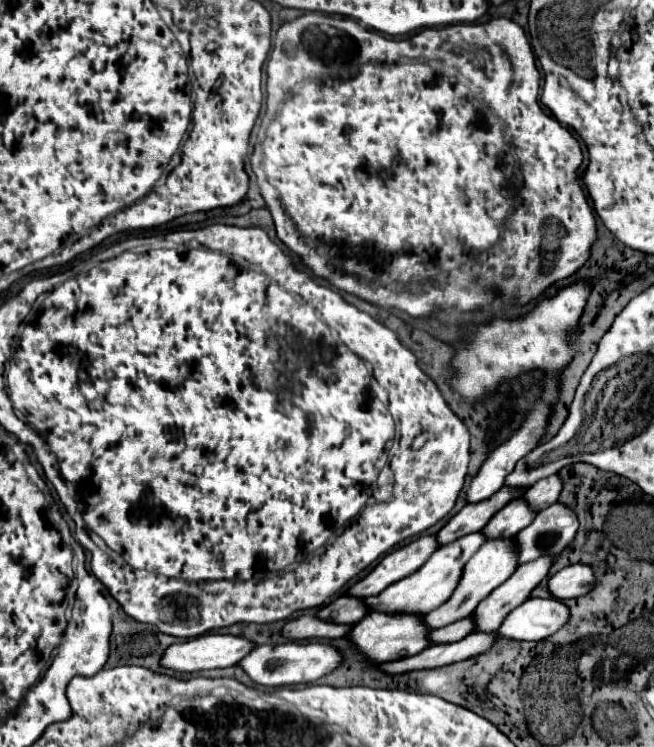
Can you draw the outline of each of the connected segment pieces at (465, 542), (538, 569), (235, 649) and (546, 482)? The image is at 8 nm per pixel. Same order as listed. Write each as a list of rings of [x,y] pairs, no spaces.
[[[477,531],[477,533],[469,533],[449,545],[439,547],[439,551],[435,551],[435,555],[413,575],[389,585],[385,591],[381,591],[375,597],[365,599],[367,607],[371,611],[381,611],[381,613],[389,613],[389,611],[421,611],[421,615],[427,615],[429,611],[437,609],[441,603],[445,603],[451,593],[457,589],[461,577],[463,577],[463,567],[467,565],[467,561],[479,551],[479,547],[487,541],[487,537]]]
[[[541,555],[535,561],[523,563],[517,571],[501,585],[489,599],[483,599],[477,605],[475,615],[475,631],[495,631],[501,621],[523,601],[529,599],[531,591],[549,575],[549,569],[557,555]]]
[[[211,633],[171,645],[165,651],[161,665],[183,673],[231,667],[249,655],[251,649],[253,643],[241,635]]]
[[[555,473],[555,475],[549,475],[545,479],[539,479],[533,487],[529,487],[525,499],[529,501],[529,505],[533,505],[539,511],[539,509],[553,505],[559,499],[561,489],[563,489],[561,475]]]

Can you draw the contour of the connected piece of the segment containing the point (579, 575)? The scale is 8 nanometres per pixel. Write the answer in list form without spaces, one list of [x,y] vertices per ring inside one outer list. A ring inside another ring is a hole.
[[[569,565],[555,573],[549,579],[549,591],[557,599],[571,599],[571,597],[581,597],[587,595],[595,587],[595,571],[591,565]]]

